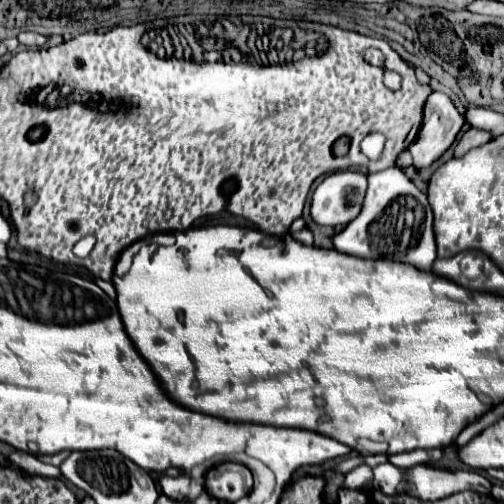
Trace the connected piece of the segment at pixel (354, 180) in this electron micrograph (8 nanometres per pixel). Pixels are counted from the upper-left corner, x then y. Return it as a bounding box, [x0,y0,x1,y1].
[311,170,367,226]

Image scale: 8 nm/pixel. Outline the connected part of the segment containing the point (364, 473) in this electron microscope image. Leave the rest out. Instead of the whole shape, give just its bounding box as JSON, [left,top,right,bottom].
[343,466,373,490]

